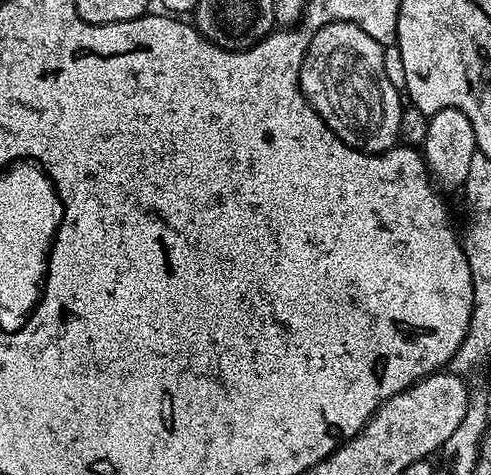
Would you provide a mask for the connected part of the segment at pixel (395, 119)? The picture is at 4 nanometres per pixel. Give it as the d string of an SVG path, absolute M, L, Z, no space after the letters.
M356 23L325 25L308 45L299 74L299 84L304 97L313 105L313 109L325 121L325 125L329 125L329 129L333 129L333 133L337 133L337 137L341 137L345 145L368 153L388 151L400 142L401 117L405 110L400 88L397 83L395 88L394 81L387 76L383 47L375 39L378 38L372 32L361 30Z

